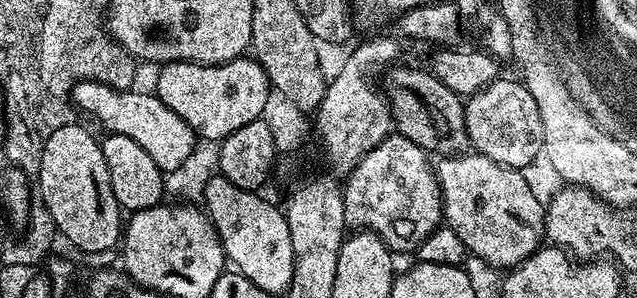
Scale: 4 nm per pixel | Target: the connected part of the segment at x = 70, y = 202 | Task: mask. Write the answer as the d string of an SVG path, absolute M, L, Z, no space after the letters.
M75 121L64 125L48 137L48 145L44 145L44 153L40 157L36 191L42 203L48 205L48 213L52 213L52 221L61 238L63 235L72 246L82 251L110 251L113 247L115 250L124 234L124 212L116 201L116 193L112 193L112 177L108 177L101 142L97 138L94 140L93 133L81 127L80 123Z

